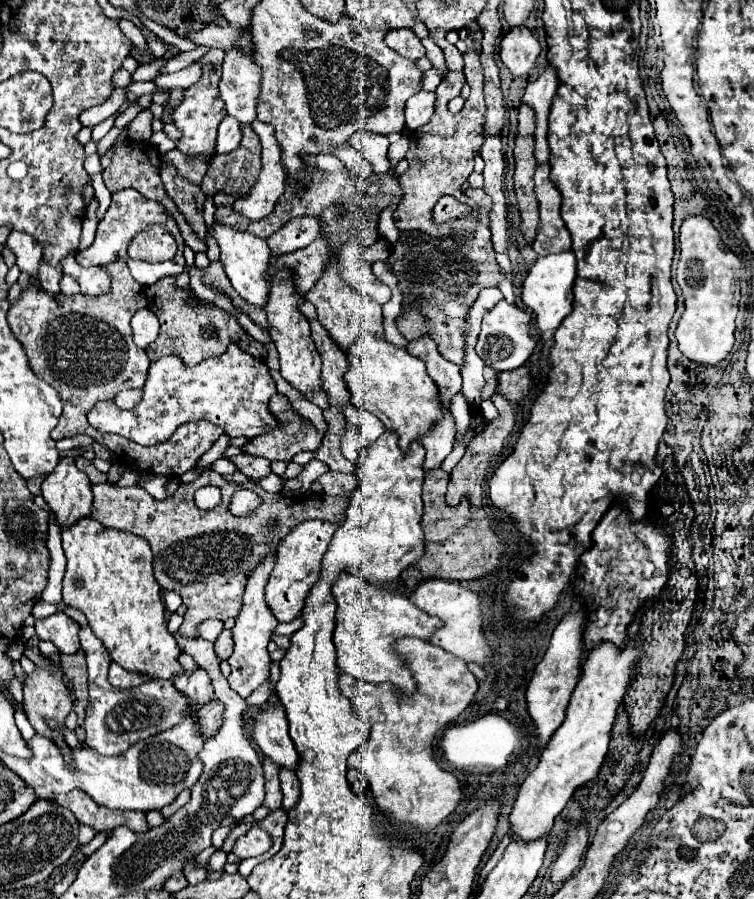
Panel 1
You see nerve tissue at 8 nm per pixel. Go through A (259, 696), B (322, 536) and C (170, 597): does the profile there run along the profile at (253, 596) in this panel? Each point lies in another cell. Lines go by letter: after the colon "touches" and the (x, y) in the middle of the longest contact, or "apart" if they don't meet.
A: touches (258, 686)
B: touches (265, 588)
C: apart

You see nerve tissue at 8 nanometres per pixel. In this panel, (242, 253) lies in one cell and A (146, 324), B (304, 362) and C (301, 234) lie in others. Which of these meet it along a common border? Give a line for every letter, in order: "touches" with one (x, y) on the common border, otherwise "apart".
A: apart
B: touches (268, 295)
C: touches (268, 247)

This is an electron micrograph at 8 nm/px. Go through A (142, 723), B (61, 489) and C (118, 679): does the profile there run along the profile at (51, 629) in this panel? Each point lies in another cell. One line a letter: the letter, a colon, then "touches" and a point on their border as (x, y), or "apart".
A: touches (78, 638)
B: apart
C: apart

